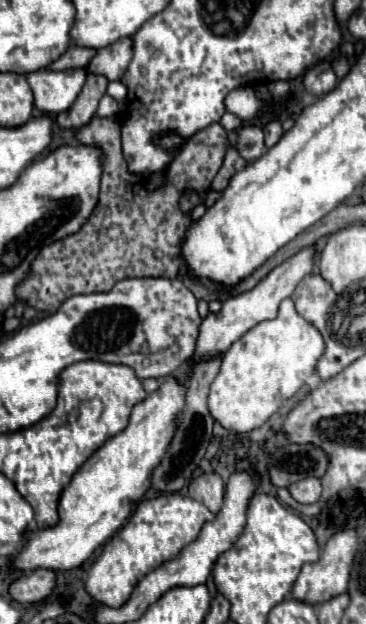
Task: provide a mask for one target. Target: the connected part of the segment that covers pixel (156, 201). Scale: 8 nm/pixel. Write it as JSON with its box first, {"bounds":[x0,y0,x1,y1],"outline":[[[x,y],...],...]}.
{"bounds":[16,74,226,312],"outline":[[[90,74],[76,102],[56,116],[56,122],[62,128],[80,128],[86,124],[76,134],[78,142],[100,146],[106,158],[100,200],[90,220],[80,232],[44,246],[32,262],[30,276],[16,288],[16,296],[36,310],[56,312],[70,296],[110,292],[112,286],[124,278],[176,278],[182,264],[182,242],[192,224],[190,216],[180,210],[178,200],[184,190],[208,190],[226,154],[226,130],[218,122],[210,124],[196,132],[196,136],[192,136],[192,140],[188,140],[188,144],[176,154],[166,172],[166,184],[156,192],[148,192],[144,186],[146,182],[140,176],[130,174],[126,168],[120,148],[120,122],[116,118],[94,116],[100,98],[106,94],[106,86],[106,76]]]}

